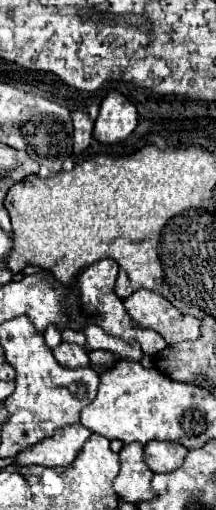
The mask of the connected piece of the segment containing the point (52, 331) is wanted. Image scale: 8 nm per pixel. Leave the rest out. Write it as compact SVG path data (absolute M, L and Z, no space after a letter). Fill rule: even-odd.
M54 325L48 327L48 331L44 331L44 341L46 341L46 345L48 345L50 349L56 349L56 347L62 343L60 331L58 331Z

